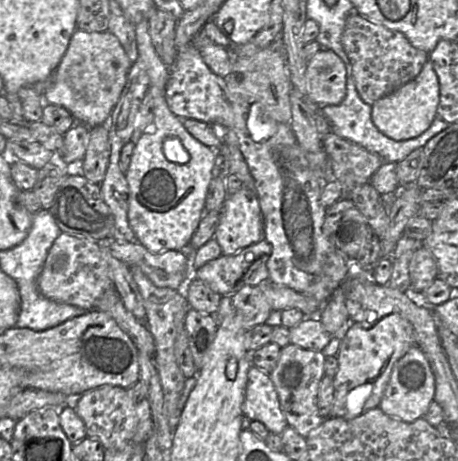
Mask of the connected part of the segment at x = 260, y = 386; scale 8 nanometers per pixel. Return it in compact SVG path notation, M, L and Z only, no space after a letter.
M254 365L248 370L241 409L244 416L261 422L271 433L281 435L288 426L269 374Z

